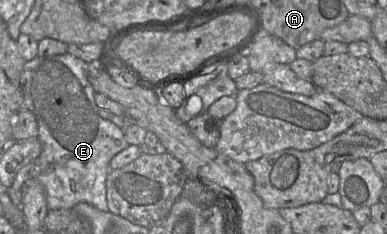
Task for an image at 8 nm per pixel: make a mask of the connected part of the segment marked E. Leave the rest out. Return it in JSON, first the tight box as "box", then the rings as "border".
{"box":[20,53,130,211],"border":[[[69,53],[49,57],[37,56],[24,64],[20,87],[23,108],[31,111],[38,124],[37,138],[42,151],[33,161],[35,178],[44,186],[49,210],[72,209],[81,202],[88,203],[101,211],[109,211],[106,198],[106,178],[110,171],[110,160],[130,144],[125,140],[123,128],[110,120],[101,118],[94,100],[95,90],[88,80],[90,64]]]}

